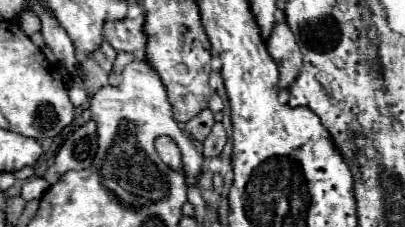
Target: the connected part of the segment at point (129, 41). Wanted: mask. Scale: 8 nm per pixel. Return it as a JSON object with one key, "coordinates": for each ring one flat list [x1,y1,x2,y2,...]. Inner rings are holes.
{"coordinates":[[138,16,136,20,126,18,120,22,106,22,104,36,118,52,144,52,148,42,148,36,142,30,144,20,144,16]]}

